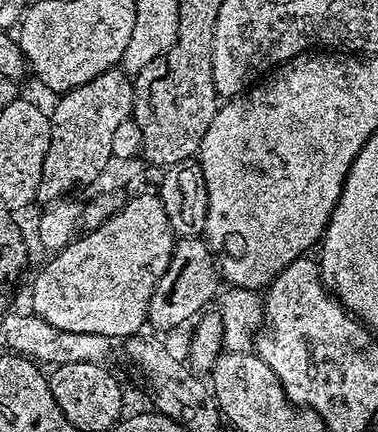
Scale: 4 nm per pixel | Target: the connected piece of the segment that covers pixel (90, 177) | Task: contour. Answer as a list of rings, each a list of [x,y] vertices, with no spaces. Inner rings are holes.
[[[114,68],[95,76],[87,84],[69,90],[56,99],[57,107],[49,118],[49,147],[43,160],[36,201],[52,204],[62,201],[72,190],[89,186],[110,165],[113,158],[113,136],[130,121],[133,88],[130,79]]]

